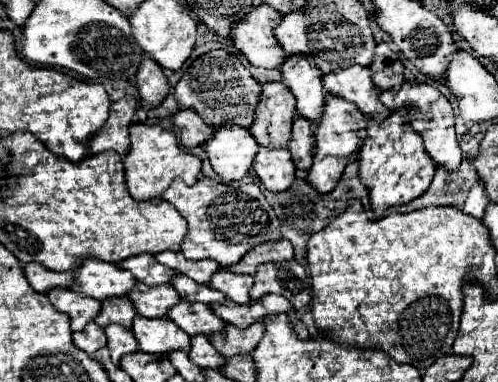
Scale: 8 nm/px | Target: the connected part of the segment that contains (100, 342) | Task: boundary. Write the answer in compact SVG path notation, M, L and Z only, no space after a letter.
M93 321L91 325L87 325L87 329L83 329L83 333L73 333L73 343L85 351L87 355L93 355L97 349L105 347L107 343L107 337L103 333L101 327L97 327Z

